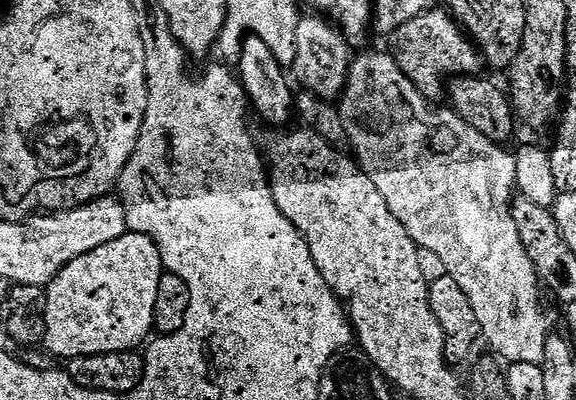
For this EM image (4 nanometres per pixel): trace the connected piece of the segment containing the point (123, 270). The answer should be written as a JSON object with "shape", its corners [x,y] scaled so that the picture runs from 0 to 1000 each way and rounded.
{"shape":[[[220,580],[198,605],[181,610],[128,650],[85,698],[76,725],[76,865],[95,898],[120,900],[168,885],[217,885],[219,865],[245,868],[262,833],[262,755],[267,723],[283,713],[276,698],[281,643],[264,598]]]}

